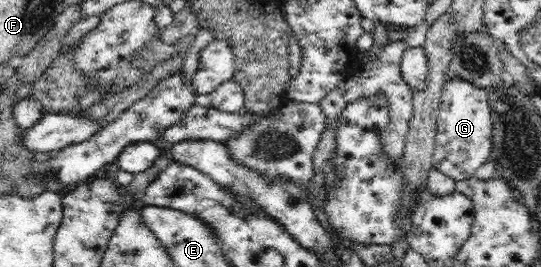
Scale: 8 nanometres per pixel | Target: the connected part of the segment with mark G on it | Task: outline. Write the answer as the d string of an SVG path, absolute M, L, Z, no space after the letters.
M459 77L446 80L437 122L433 155L434 168L453 180L471 178L493 154L493 121L488 103L489 91Z

